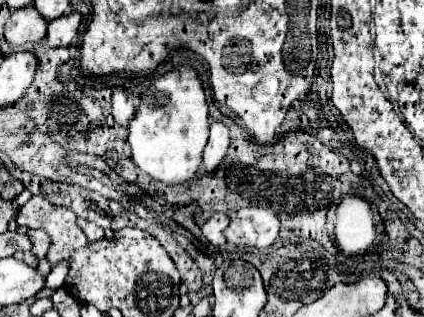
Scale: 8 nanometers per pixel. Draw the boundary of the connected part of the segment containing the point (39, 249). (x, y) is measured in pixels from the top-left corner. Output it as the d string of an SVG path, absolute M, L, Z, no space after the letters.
M29 230L27 236L29 236L31 244L33 244L31 252L33 252L39 260L45 258L45 254L47 254L47 250L49 250L49 236L47 236L45 232L39 232L39 230Z

